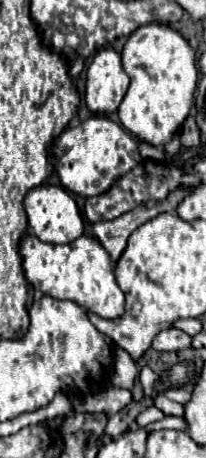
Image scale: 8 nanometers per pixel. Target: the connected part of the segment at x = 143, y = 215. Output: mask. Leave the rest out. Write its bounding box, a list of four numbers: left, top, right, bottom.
[90,193,184,263]

